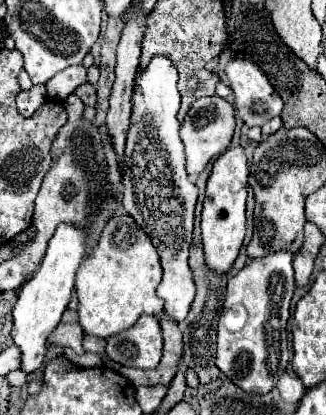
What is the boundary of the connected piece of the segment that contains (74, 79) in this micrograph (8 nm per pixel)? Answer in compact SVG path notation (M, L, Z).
M74 66L74 68L66 68L66 72L60 72L58 76L54 76L54 80L48 80L46 90L52 100L62 102L66 96L70 96L84 82L86 82L86 68Z

